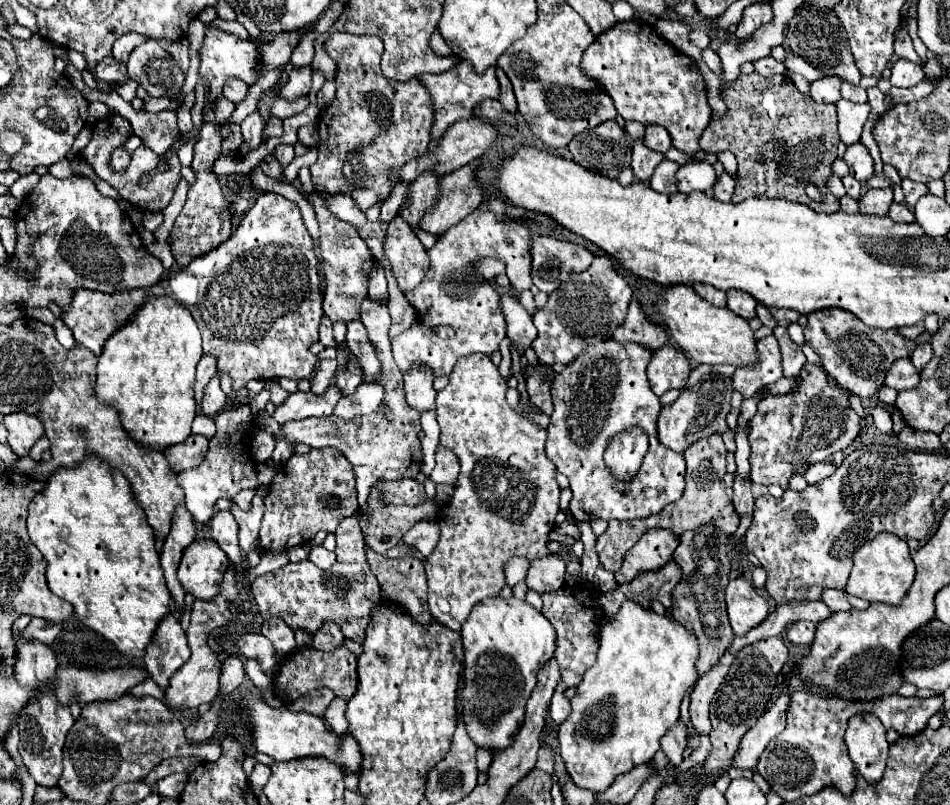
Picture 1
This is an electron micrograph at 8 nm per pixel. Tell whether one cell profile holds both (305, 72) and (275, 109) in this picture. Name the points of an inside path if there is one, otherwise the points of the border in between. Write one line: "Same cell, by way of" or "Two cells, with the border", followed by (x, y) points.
Two cells, with the border (279, 94), (281, 94), (281, 96), (284, 97), (285, 100), (296, 100), (301, 96), (309, 95)

